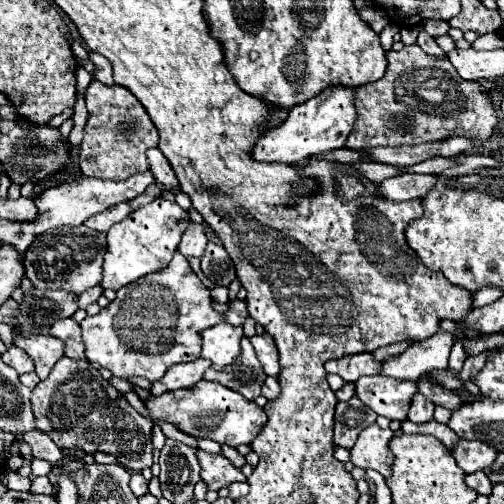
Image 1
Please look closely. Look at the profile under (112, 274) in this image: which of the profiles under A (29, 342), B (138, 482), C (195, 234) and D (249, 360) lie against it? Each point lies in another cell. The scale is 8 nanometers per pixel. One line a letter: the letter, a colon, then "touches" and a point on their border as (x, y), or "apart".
A: apart
B: apart
C: touches (182, 236)
D: apart

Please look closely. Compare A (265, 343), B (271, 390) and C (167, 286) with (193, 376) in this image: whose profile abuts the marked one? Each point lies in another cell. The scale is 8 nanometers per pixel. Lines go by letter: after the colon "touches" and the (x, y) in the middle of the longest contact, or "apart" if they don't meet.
A: apart
B: apart
C: touches (175, 363)

